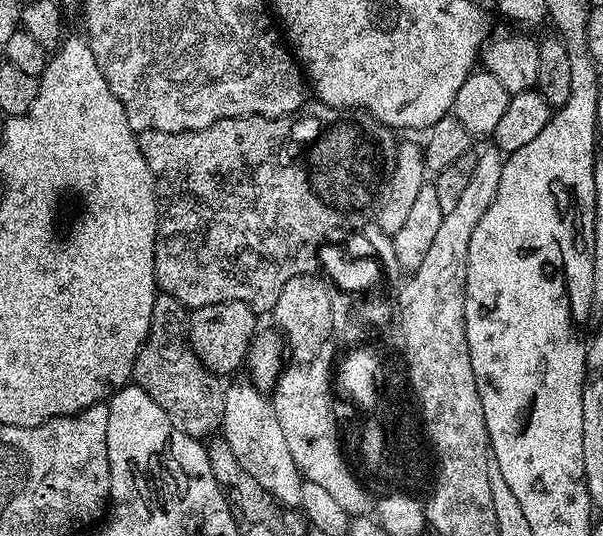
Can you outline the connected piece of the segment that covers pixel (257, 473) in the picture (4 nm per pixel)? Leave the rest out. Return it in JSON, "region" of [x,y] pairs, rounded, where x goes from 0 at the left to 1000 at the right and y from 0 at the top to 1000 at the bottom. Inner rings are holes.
{"region":[[[411,703],[385,707],[371,735],[371,780],[367,810],[390,845],[398,869],[423,899],[443,914],[471,946],[498,946],[504,894],[478,838],[469,795],[456,774],[451,744]]]}

